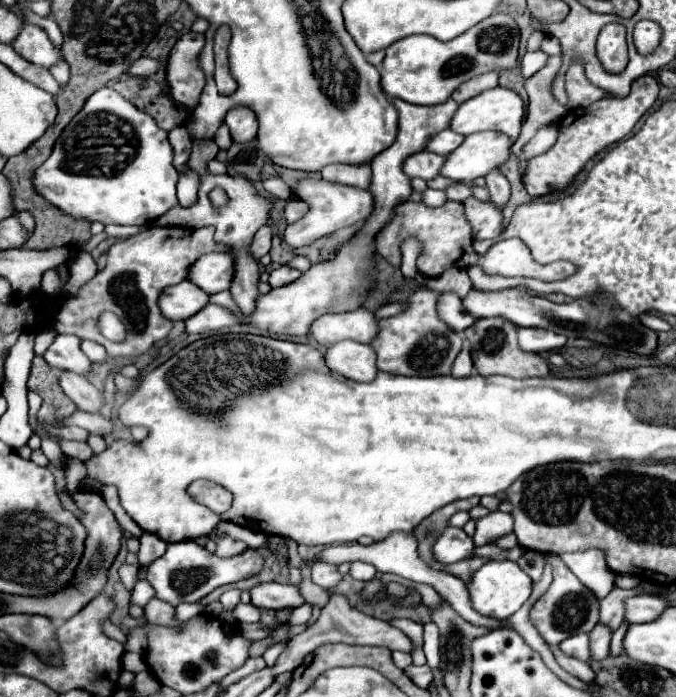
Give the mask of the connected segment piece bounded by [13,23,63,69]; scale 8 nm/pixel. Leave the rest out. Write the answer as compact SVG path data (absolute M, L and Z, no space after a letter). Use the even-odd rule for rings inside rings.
M25 23L19 37L13 41L13 49L27 61L35 63L35 65L41 65L45 69L53 67L55 63L63 61L63 55L61 55L61 49L57 49L47 33L33 25L33 23Z

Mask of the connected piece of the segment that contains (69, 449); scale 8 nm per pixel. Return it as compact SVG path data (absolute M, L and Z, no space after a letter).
M61 439L61 441L59 441L59 445L61 445L61 451L63 451L65 455L77 457L77 459L81 459L81 461L89 461L89 459L95 455L87 443L79 443L79 441Z

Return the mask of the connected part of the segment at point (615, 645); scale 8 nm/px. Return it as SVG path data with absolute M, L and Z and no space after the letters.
M623 621L621 627L615 629L613 641L611 641L611 655L619 655L621 653L621 649L623 649L623 633L627 633L627 627L629 627L629 623Z

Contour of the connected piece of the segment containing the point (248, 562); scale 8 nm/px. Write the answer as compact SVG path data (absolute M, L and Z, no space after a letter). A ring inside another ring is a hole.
M179 541L179 543L169 543L167 553L149 565L147 581L151 583L159 599L177 607L179 603L197 603L221 585L257 575L261 567L263 567L263 557L253 549L247 549L245 553L231 559L221 559L215 553L209 553L205 547L197 545L195 541Z

